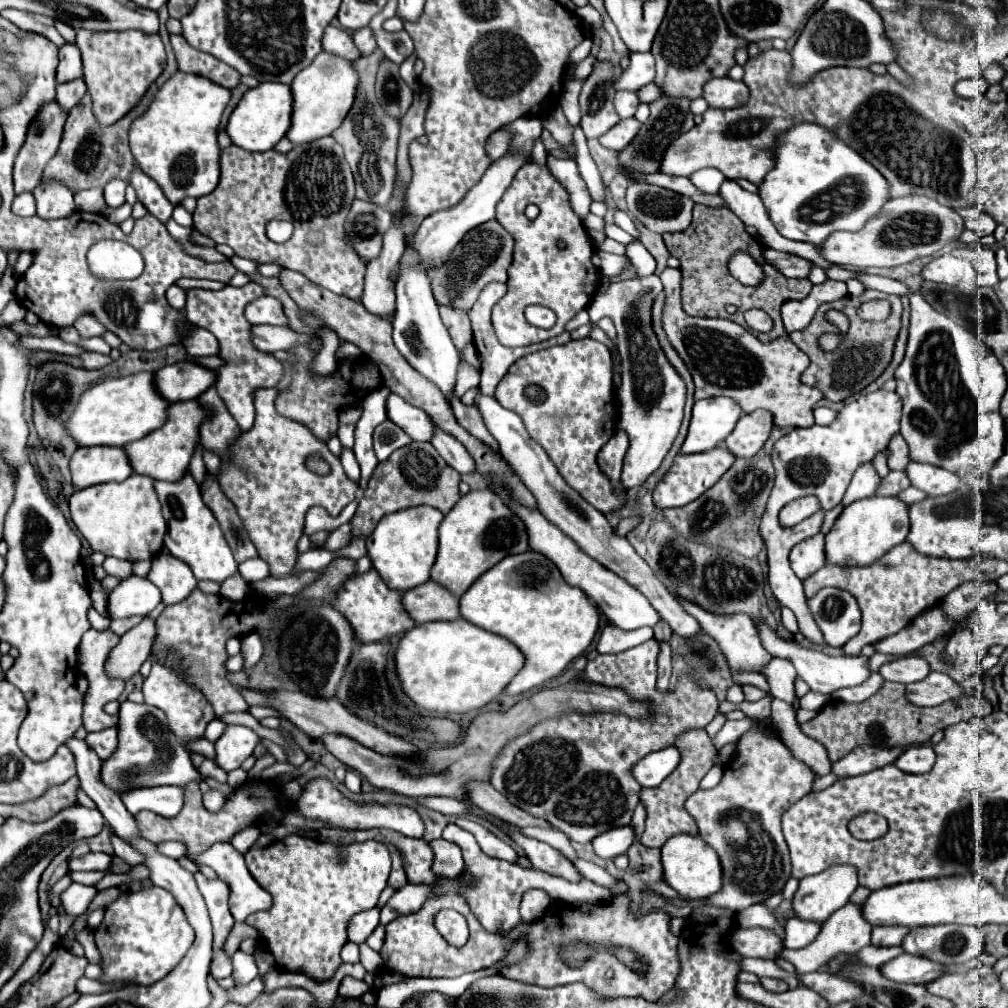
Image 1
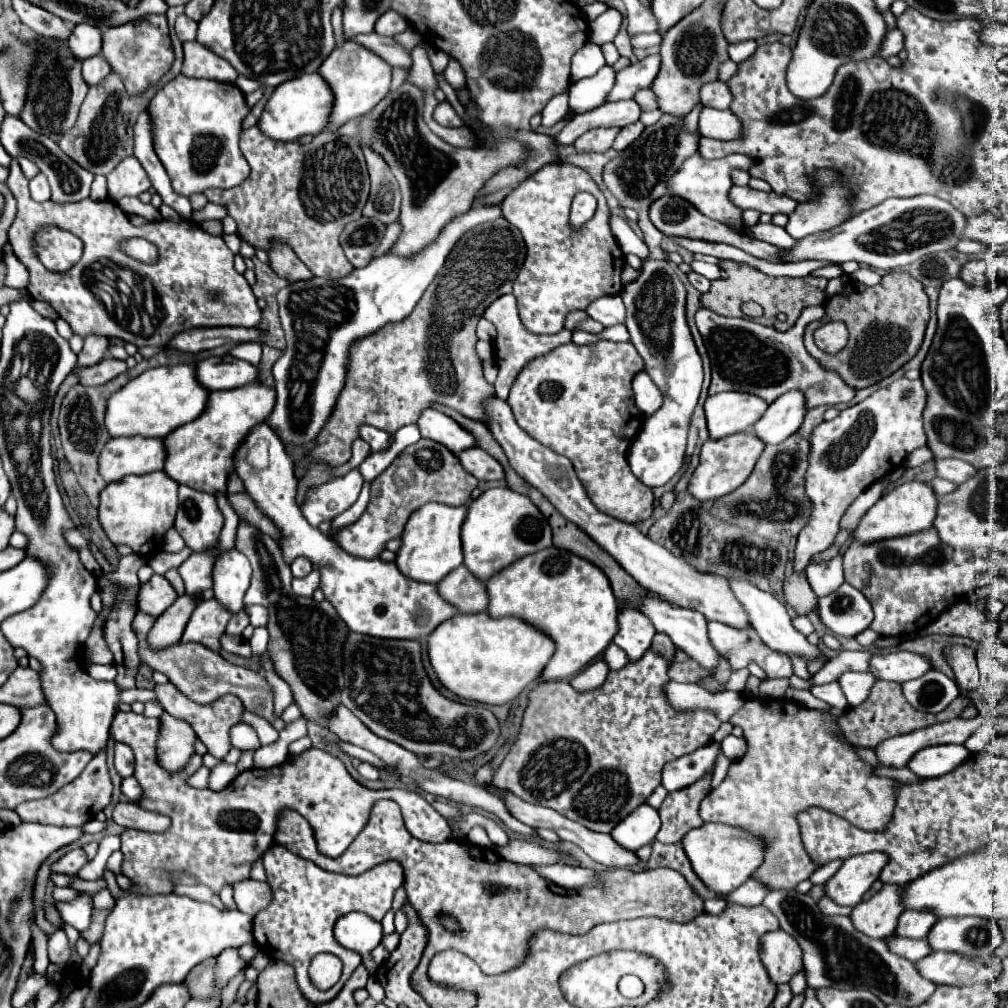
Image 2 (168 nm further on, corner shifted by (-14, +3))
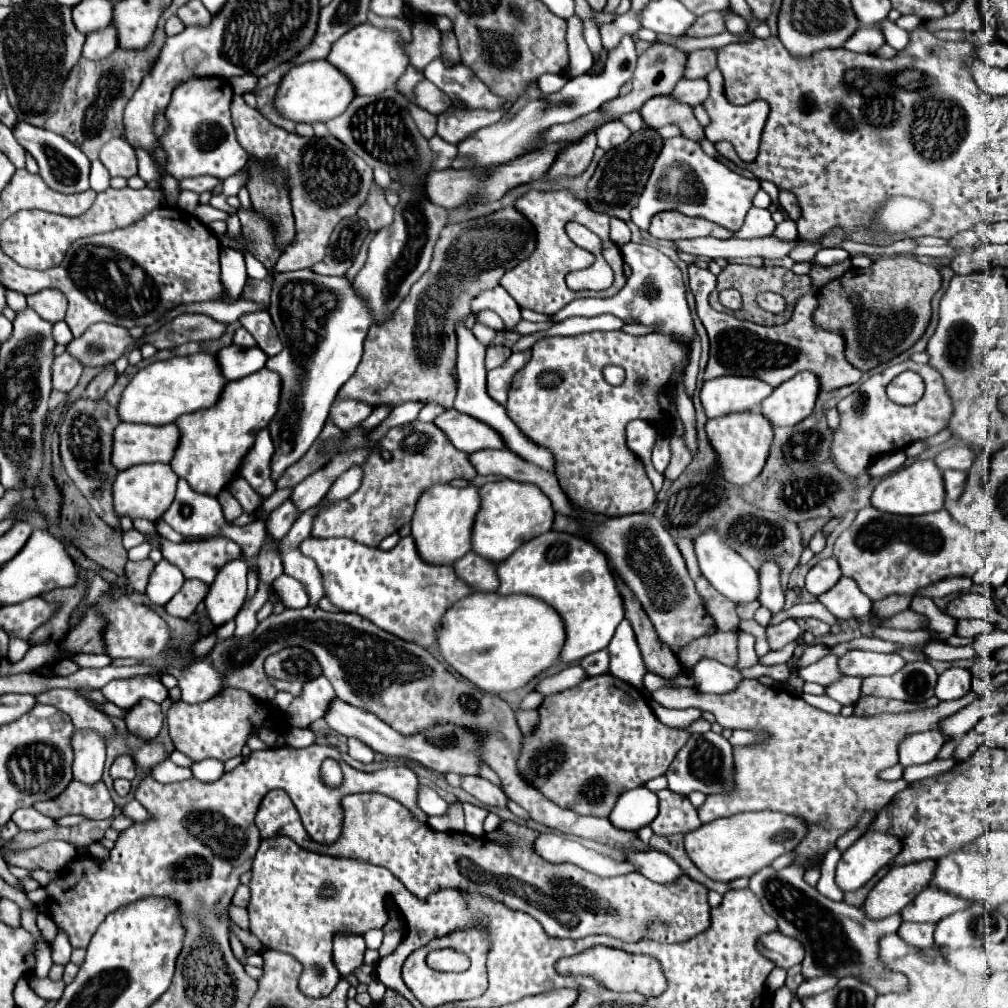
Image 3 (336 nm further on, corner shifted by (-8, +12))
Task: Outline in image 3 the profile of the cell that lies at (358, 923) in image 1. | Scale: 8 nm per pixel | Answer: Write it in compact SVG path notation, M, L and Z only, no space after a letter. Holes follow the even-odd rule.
M340 935L334 939L334 951L332 951L332 961L336 971L346 977L350 975L356 967L362 965L366 951L366 943L360 935Z

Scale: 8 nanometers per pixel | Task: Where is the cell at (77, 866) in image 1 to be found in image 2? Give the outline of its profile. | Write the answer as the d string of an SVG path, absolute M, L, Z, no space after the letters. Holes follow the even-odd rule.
M70 850L52 866L52 870L62 874L76 874L86 862L88 862L88 856L84 850Z

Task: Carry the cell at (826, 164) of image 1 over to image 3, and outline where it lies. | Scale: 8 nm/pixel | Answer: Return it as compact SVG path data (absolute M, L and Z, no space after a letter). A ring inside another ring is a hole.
M782 221L782 223L776 225L776 229L774 229L774 237L784 239L784 241L792 241L792 239L796 239L796 237L798 237L796 223L794 223L794 221Z

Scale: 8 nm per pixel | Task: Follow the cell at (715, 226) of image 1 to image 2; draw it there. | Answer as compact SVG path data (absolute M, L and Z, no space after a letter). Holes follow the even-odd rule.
M722 260L720 270L724 270L728 276L712 280L710 290L700 296L700 304L704 308L710 308L712 312L716 312L720 316L744 316L742 310L740 310L742 302L754 300L764 308L764 316L756 318L756 322L760 322L764 326L772 326L776 330L792 328L804 306L820 304L824 300L824 288L828 284L826 278L818 278L818 276L812 276L812 274L802 276L802 278L788 278L788 276L774 278L774 276L768 276L768 274L760 272L758 268L754 268L750 264L734 262L734 260ZM778 312L784 312L788 316L788 320L786 322L776 320Z

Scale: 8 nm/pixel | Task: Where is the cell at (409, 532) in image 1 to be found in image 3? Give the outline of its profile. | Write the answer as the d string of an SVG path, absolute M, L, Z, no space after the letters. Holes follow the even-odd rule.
M432 485L416 503L412 517L412 535L416 547L424 561L434 565L452 565L456 559L472 551L472 525L474 517L480 511L478 487L466 485L462 489L450 485Z

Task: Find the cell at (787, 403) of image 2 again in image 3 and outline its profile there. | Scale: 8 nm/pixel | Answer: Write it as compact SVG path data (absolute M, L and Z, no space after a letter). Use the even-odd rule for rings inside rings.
M800 371L762 401L762 413L774 427L796 425L812 413L818 393L818 377L812 371Z

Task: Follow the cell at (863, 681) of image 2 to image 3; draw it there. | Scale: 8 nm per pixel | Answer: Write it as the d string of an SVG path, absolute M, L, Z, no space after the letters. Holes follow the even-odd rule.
M826 655L826 657L822 657L822 659L818 659L816 663L812 663L812 665L808 665L808 667L800 667L800 677L804 679L804 681L812 681L812 683L820 683L820 685L830 685L830 683L834 683L836 679L840 679L842 677L842 673L840 673L840 669L838 669L838 657L834 657L834 655Z

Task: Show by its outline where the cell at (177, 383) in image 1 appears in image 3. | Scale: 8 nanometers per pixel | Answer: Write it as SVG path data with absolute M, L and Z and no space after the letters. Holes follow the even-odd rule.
M224 347L218 353L218 363L222 367L222 373L226 379L242 379L246 375L252 375L260 371L268 361L268 355L260 347Z

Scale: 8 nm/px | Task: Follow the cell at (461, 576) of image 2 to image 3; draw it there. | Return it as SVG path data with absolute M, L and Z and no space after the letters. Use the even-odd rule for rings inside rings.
M474 551L466 553L454 563L454 569L460 579L470 583L476 591L496 591L500 581L496 575L496 565Z

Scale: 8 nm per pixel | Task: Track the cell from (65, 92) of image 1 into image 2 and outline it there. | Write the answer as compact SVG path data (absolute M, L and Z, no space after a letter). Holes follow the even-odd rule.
M92 56L86 62L82 62L82 76L86 80L88 86L98 84L100 80L104 80L110 74L110 66L102 56Z

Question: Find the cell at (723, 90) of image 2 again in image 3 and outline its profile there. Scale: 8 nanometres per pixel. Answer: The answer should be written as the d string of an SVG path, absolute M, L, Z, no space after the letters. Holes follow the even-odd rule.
M680 79L680 83L672 91L672 99L690 107L704 103L708 97L708 81L706 79Z

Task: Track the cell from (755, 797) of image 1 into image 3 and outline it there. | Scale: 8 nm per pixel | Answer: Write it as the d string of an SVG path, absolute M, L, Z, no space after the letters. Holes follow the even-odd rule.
M744 679L740 687L734 693L726 695L710 695L710 693L696 693L694 689L682 687L682 689L672 689L672 687L660 687L652 691L652 699L658 705L670 707L670 709L688 709L688 707L698 707L702 711L710 711L716 717L716 723L720 723L724 729L752 729L752 731L768 731L770 739L764 745L758 747L734 747L734 763L736 763L736 787L732 793L726 795L708 795L706 803L698 809L700 821L708 823L720 817L730 817L740 811L780 811L788 815L798 815L808 821L808 835L796 847L794 851L798 853L796 863L824 855L838 837L842 837L848 829L856 825L860 815L868 811L880 811L884 809L896 793L908 787L908 781L880 781L878 773L882 769L888 769L898 763L898 743L916 731L934 731L940 727L940 723L960 711L962 707L970 705L978 695L970 691L962 699L956 701L942 701L940 705L932 709L920 709L920 711L910 711L910 713L880 713L874 717L842 717L842 715L830 715L824 711L818 711L816 707L808 705L804 699L794 697L794 693L778 687L766 687L756 679Z

